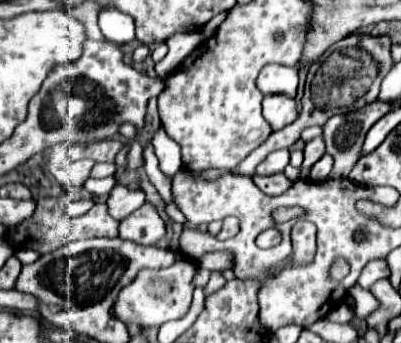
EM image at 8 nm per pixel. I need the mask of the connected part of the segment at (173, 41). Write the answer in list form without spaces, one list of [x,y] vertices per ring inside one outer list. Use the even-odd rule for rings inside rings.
[[[191,31],[191,33],[177,33],[177,35],[171,35],[167,39],[167,47],[169,47],[169,53],[165,55],[163,61],[159,61],[155,65],[155,71],[159,77],[165,77],[169,75],[171,71],[175,71],[183,59],[189,55],[189,51],[197,49],[199,45],[203,43],[203,35],[199,31]]]

